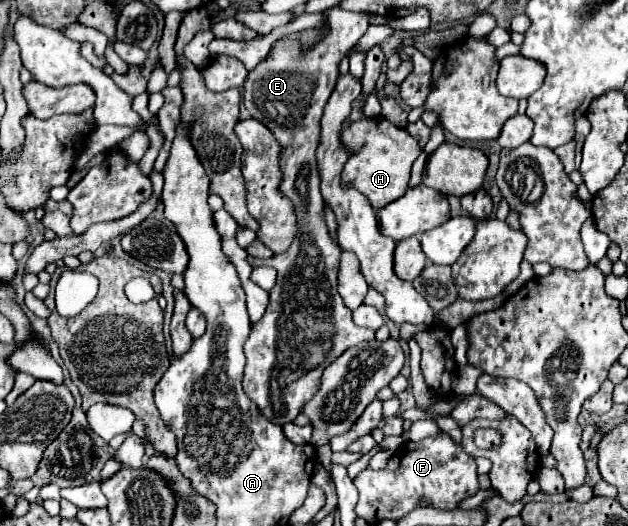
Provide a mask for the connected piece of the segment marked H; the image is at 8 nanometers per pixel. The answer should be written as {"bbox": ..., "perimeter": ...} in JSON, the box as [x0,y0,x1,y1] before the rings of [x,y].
{"bbox":[341,117,421,211],"perimeter":[[[365,117],[349,125],[341,133],[341,141],[345,149],[349,149],[349,159],[341,173],[343,187],[347,189],[351,187],[363,193],[375,211],[395,201],[397,197],[403,197],[403,193],[409,189],[411,165],[421,155],[421,147],[415,145],[415,139],[405,129],[395,127],[383,117],[375,119]]]}

